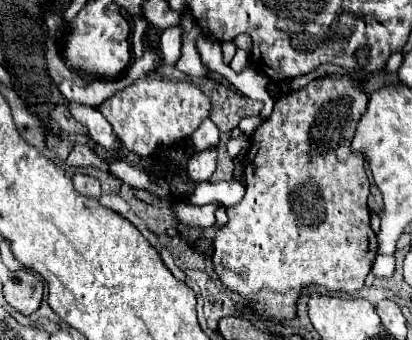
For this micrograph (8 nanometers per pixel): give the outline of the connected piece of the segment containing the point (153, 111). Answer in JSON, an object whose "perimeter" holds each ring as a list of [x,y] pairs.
{"perimeter":[[[152,70],[134,80],[118,94],[112,94],[100,104],[98,110],[112,124],[112,130],[122,144],[122,160],[134,168],[140,168],[138,162],[130,162],[126,158],[130,152],[138,154],[140,160],[146,162],[160,146],[172,148],[176,142],[190,138],[190,134],[202,124],[202,120],[208,118],[210,106],[210,98],[192,82],[172,82]]]}

